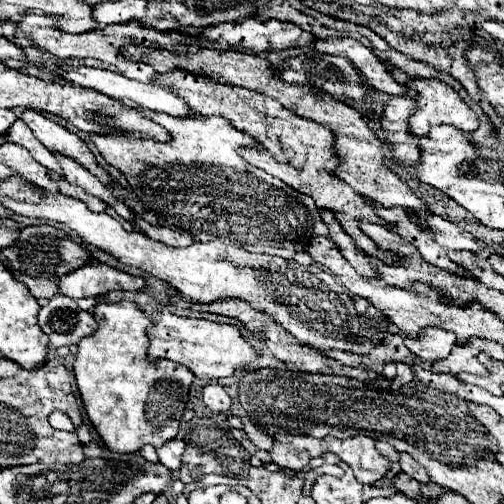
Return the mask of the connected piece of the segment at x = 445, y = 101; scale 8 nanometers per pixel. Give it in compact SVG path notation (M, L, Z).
M415 79L411 83L407 83L411 89L415 89L419 95L417 95L417 111L411 115L409 119L409 127L411 127L411 133L417 135L417 137L425 137L427 131L433 127L433 125L441 125L441 123L447 123L447 125L455 125L455 127L461 127L461 131L475 131L479 129L479 117L475 115L475 111L459 97L459 93L449 87L447 83L439 81L439 79Z

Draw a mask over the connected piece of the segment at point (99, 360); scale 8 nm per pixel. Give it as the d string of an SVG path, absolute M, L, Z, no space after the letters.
M131 301L99 303L93 311L93 317L97 319L99 329L79 343L73 369L85 411L95 429L99 431L103 443L117 453L135 453L147 443L153 447L161 447L165 441L175 439L181 415L185 411L185 403L189 399L189 387L195 381L195 375L187 371L187 367L167 359L157 359L157 363L149 361L147 357L149 337L145 329L151 327L153 321L143 309L139 309L137 303Z

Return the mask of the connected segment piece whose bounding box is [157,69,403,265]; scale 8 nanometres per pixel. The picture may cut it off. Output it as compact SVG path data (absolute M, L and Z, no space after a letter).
M167 71L163 75L157 77L157 81L161 85L169 85L173 87L173 91L177 95L181 95L191 109L199 111L201 115L219 115L223 119L231 119L231 123L235 123L235 127L239 127L243 133L249 133L251 137L259 139L265 147L265 151L257 151L257 149L243 149L243 157L253 165L259 167L267 173L271 173L273 177L279 177L281 181L285 181L287 185L291 185L297 191L303 191L305 195L311 195L315 205L319 209L331 209L335 213L335 217L339 219L339 223L343 225L343 229L355 239L355 243L371 257L387 263L387 265L401 265L403 261L387 249L377 247L369 235L363 235L361 227L359 227L359 219L367 219L371 223L377 225L385 225L389 227L391 223L379 219L375 207L363 199L363 195L359 195L353 187L349 187L343 179L339 179L335 175L339 161L339 155L335 153L335 133L325 129L323 125L303 119L299 115L295 115L293 111L287 111L281 103L277 103L275 99L257 93L257 91L249 91L243 87L233 87L233 85L223 85L215 79L209 77L201 77L201 75L191 75L187 71Z

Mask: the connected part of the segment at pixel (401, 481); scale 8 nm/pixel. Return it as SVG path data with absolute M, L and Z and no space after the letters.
M397 473L395 475L395 479L393 479L393 485L397 487L397 489L401 489L401 493L407 493L409 497L421 497L419 493L421 493L421 483L419 481L415 481L413 477L409 477L407 473Z

